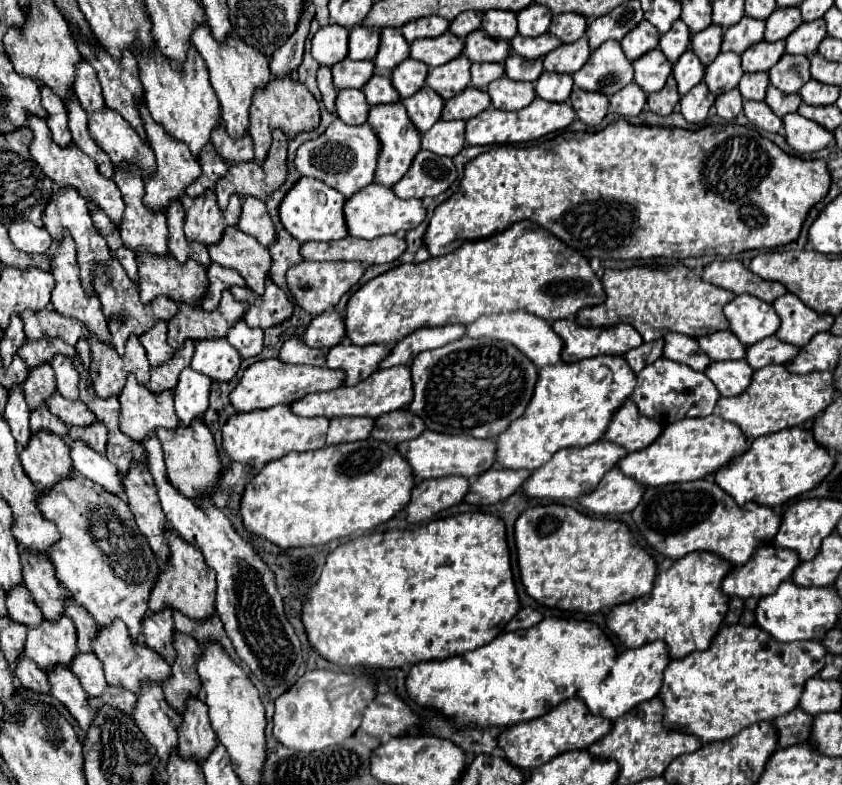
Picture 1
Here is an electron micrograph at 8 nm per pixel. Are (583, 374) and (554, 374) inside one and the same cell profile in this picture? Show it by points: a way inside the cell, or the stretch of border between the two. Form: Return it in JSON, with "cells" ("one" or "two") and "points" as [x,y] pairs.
{"cells":"one","points":[[577,381],[564,379]]}

